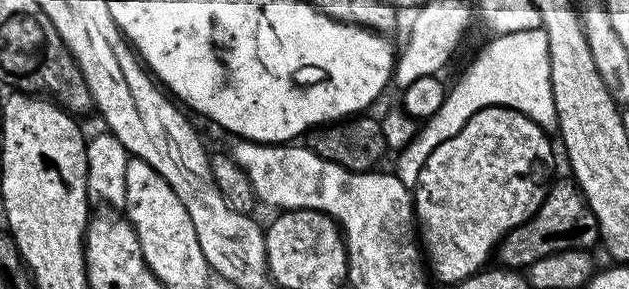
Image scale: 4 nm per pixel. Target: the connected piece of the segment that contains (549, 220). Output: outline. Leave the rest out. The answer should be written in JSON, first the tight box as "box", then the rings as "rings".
{"box":[497,180,600,272],"rings":[[[561,180],[552,186],[550,183],[549,189],[544,193],[543,202],[539,205],[539,211],[528,222],[522,222],[507,233],[497,247],[497,258],[500,258],[498,261],[504,267],[523,272],[545,256],[560,254],[562,250],[590,251],[593,244],[600,241],[599,234],[591,234],[591,242],[583,242],[583,222],[571,222],[571,218],[567,218],[567,222],[555,222],[555,202],[567,202],[567,190],[571,190],[571,194],[581,193],[571,180]]]}

